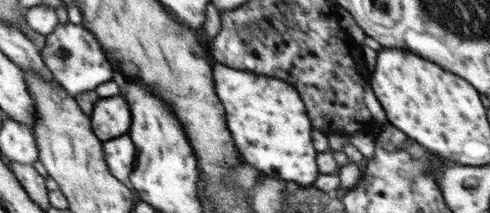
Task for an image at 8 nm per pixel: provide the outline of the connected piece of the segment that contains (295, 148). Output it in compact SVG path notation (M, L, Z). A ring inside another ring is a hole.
M219 62L212 65L212 70L219 101L225 105L227 127L243 159L272 179L302 186L313 184L320 175L315 159L318 151L313 149L314 143L309 145L314 127L294 86L275 77L255 75Z

